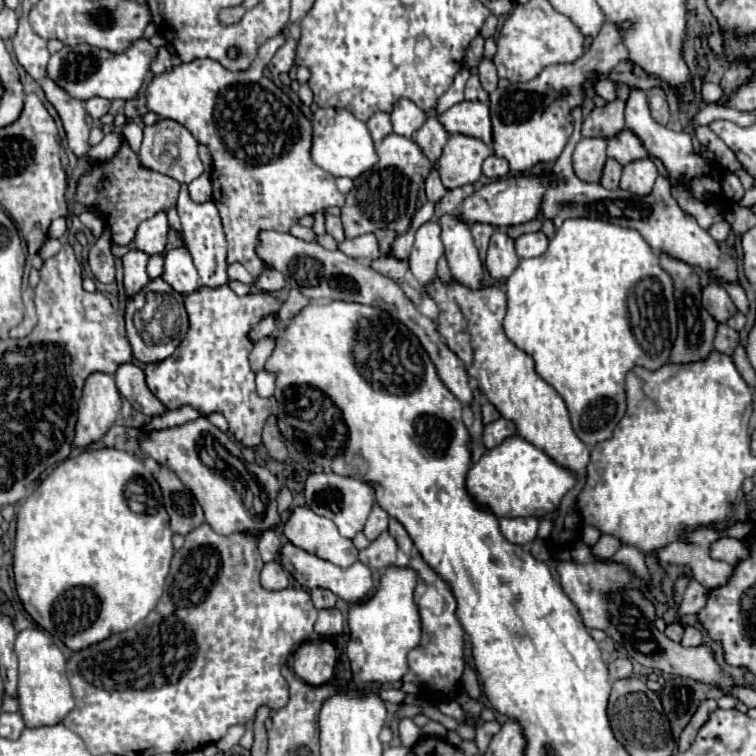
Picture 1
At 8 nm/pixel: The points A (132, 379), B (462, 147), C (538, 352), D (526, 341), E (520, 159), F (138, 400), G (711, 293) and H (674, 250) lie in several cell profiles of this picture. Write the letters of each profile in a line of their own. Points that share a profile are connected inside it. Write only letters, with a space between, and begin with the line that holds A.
A F
B
C D
E
G
H

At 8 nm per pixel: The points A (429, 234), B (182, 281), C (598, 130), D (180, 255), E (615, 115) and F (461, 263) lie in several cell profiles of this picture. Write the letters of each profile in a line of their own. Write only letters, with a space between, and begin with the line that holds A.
A
B D
C E
F

